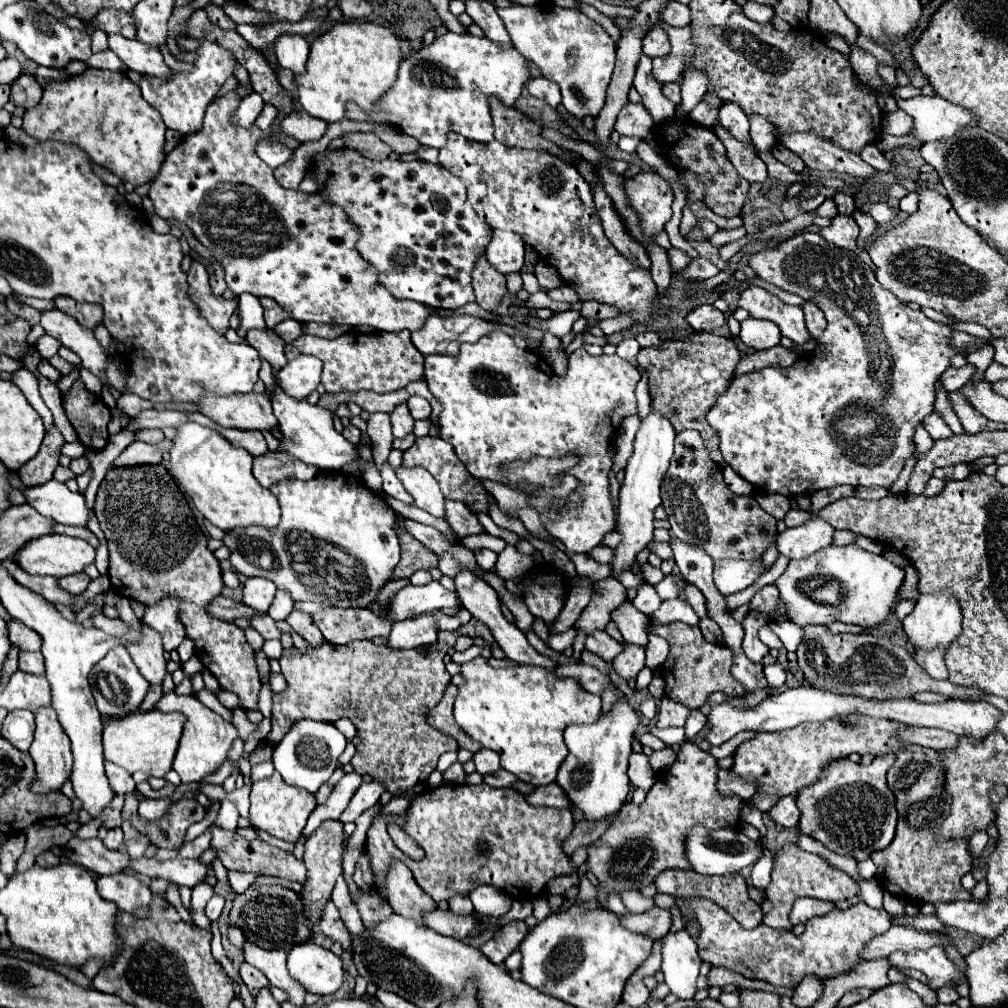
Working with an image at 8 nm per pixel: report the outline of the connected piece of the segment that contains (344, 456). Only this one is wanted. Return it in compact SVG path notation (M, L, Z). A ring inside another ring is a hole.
M276 384L276 392L272 398L272 408L274 416L278 420L278 428L282 432L280 448L278 452L286 452L304 464L312 464L318 470L340 470L348 462L356 462L358 466L362 464L356 446L350 444L340 432L334 428L332 412L320 406L310 406L306 400L294 400L288 394L282 392L282 388Z

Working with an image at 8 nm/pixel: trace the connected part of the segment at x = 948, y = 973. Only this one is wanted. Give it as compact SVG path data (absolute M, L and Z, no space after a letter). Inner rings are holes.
M938 946L928 948L928 950L916 950L908 954L898 954L888 958L890 966L898 968L912 968L930 980L930 988L938 990L940 986L946 986L950 982L958 984L964 978L964 970L958 970L946 956L946 952Z

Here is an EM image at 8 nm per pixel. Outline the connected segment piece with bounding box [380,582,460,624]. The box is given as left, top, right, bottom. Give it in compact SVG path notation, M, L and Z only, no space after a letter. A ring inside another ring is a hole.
M430 582L426 586L410 584L398 590L388 600L386 610L380 614L380 618L396 624L442 608L454 608L456 612L460 610L460 604L456 602L456 592L448 592L446 588L442 588L440 582Z

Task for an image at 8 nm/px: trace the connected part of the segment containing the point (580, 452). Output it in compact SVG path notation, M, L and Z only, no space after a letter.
M496 330L474 344L460 346L460 352L456 356L426 356L424 368L424 378L430 392L444 406L444 412L440 414L440 438L452 444L458 458L464 462L474 478L508 484L502 466L508 466L510 462L532 460L534 456L560 458L576 454L580 460L572 470L568 470L568 474L576 476L578 490L572 492L572 498L568 498L560 514L540 514L540 520L546 532L562 540L570 552L590 552L602 542L606 532L614 530L616 512L608 484L608 472L612 468L608 440L620 428L622 420L636 412L634 388L640 382L640 372L632 364L616 354L592 356L584 348L578 348L568 362L566 378L560 378L538 352L516 348L510 336Z

